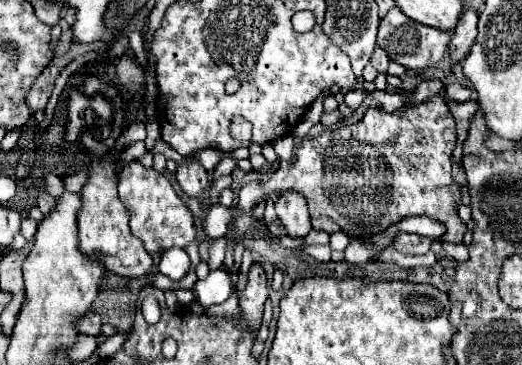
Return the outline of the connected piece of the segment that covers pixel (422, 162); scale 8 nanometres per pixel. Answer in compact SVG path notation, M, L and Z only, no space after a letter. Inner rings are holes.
M430 97L414 107L406 107L392 113L384 109L368 109L364 119L346 125L346 131L330 131L328 135L324 131L324 135L320 135L318 139L302 141L302 145L296 149L296 159L290 165L282 165L265 183L254 181L240 190L236 210L224 207L220 203L214 205L204 219L204 235L210 239L220 239L226 235L232 215L251 211L253 205L257 205L263 196L268 196L272 189L280 191L296 189L306 197L312 215L312 227L318 231L326 233L344 231L350 237L368 239L406 217L426 215L446 225L446 241L460 243L464 239L466 225L456 215L456 207L460 201L460 187L452 179L454 145L456 145L456 123L442 97Z

